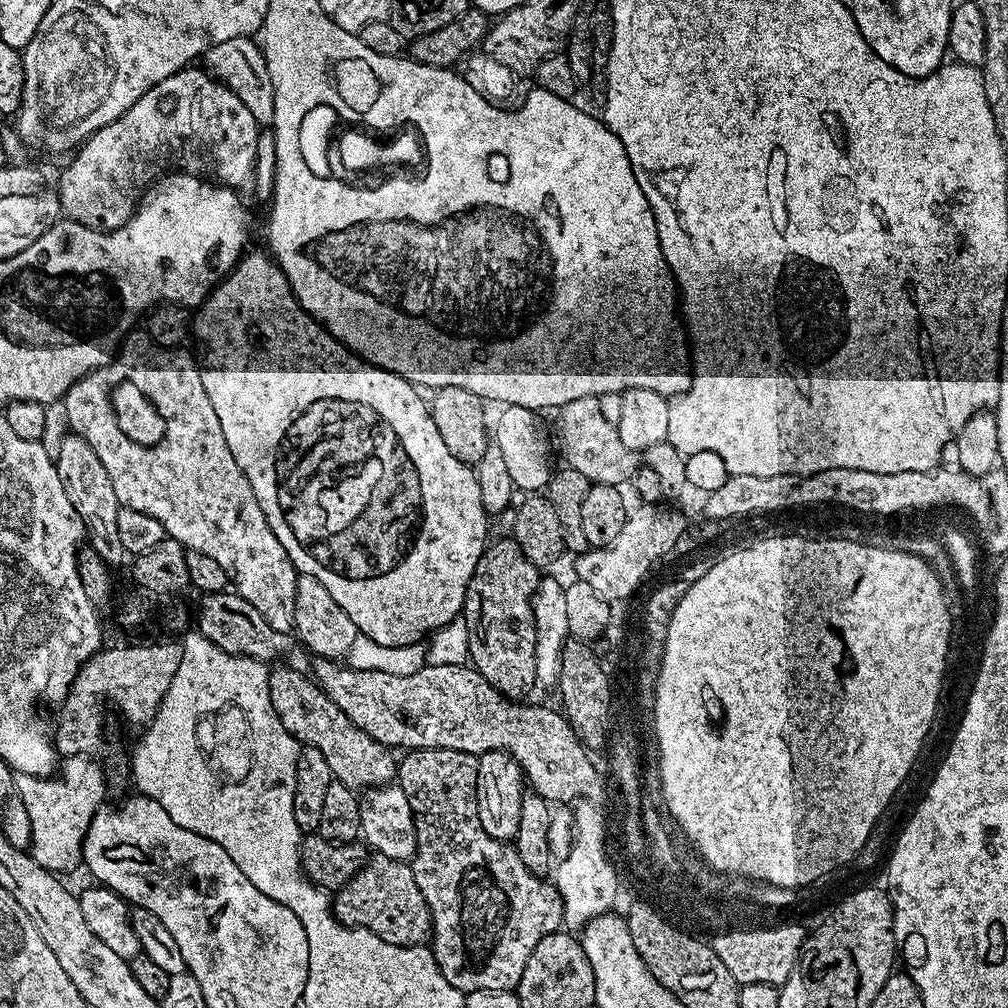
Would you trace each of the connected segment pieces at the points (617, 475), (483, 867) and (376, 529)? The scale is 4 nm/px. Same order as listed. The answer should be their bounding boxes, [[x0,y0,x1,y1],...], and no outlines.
[[554,396,689,498],[398,748,564,994],[198,252,490,646]]

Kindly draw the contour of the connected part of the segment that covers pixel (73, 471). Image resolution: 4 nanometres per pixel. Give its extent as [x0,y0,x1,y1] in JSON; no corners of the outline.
[55,434,126,566]

